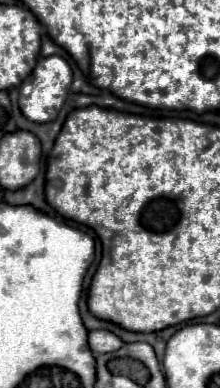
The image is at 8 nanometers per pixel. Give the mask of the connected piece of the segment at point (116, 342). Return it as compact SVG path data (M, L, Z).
M98 329L98 331L90 331L88 335L88 343L90 343L90 349L94 355L98 353L112 353L112 351L118 351L124 341L114 335L112 331L106 331L106 329Z

